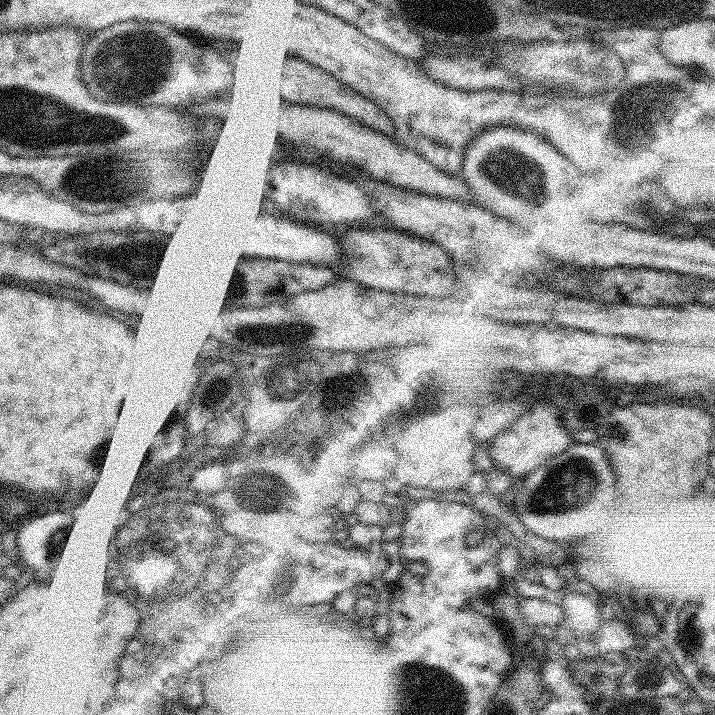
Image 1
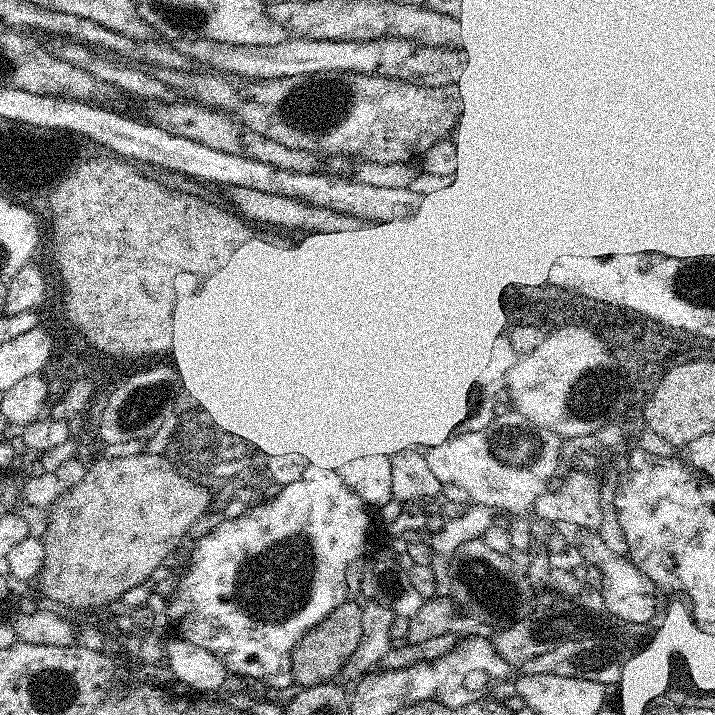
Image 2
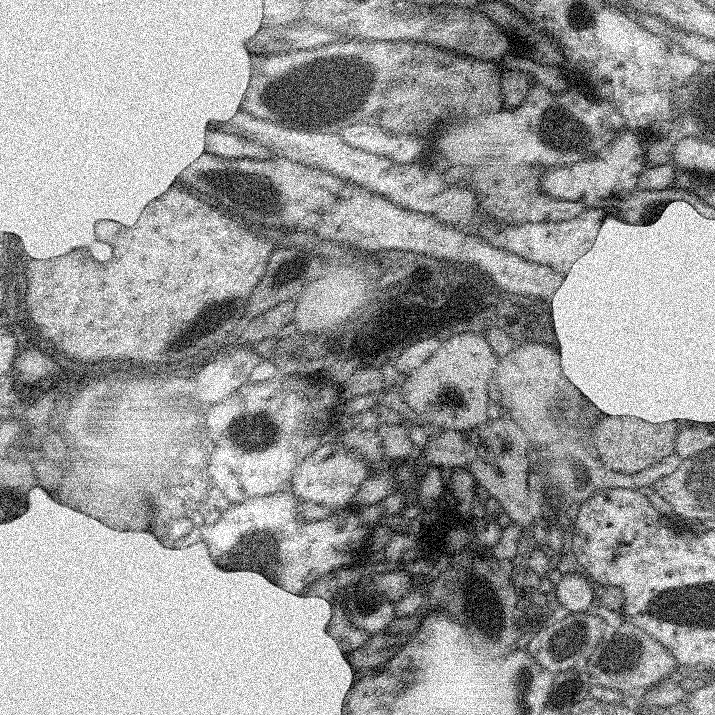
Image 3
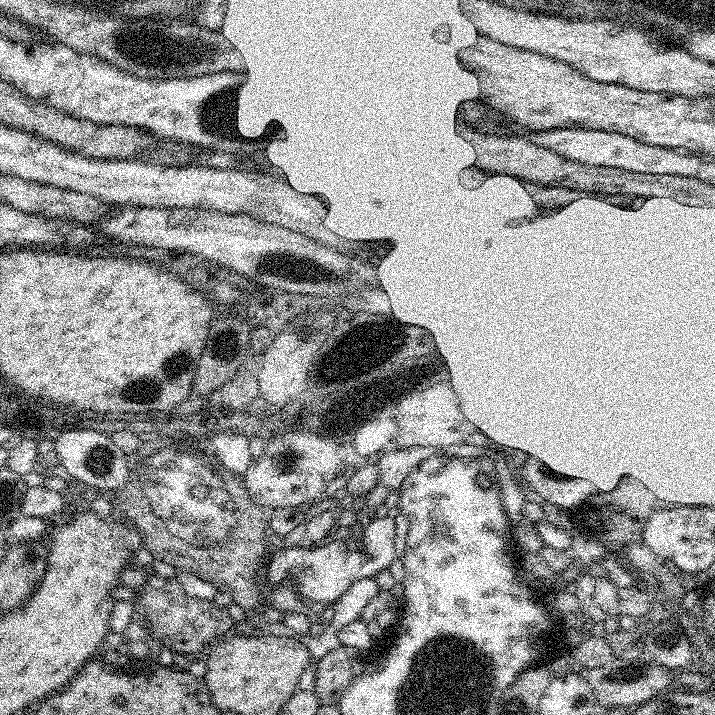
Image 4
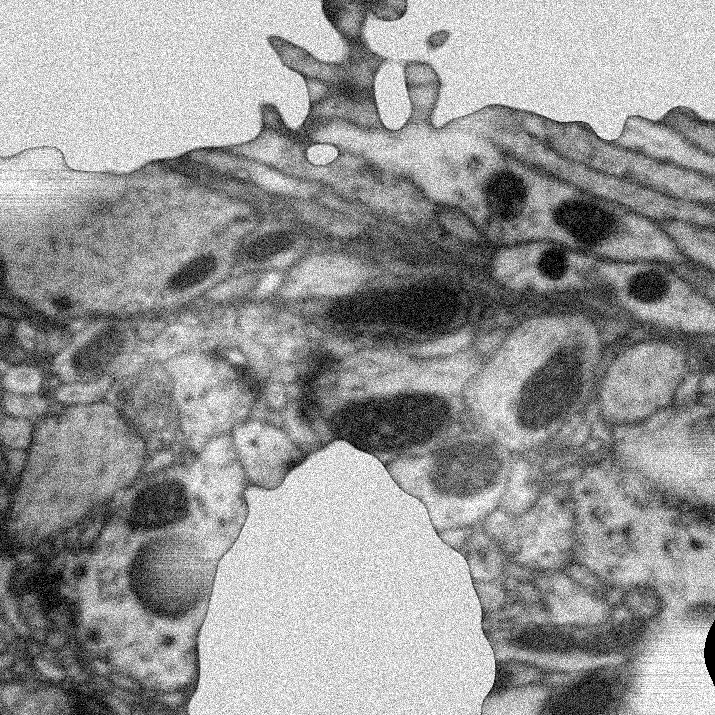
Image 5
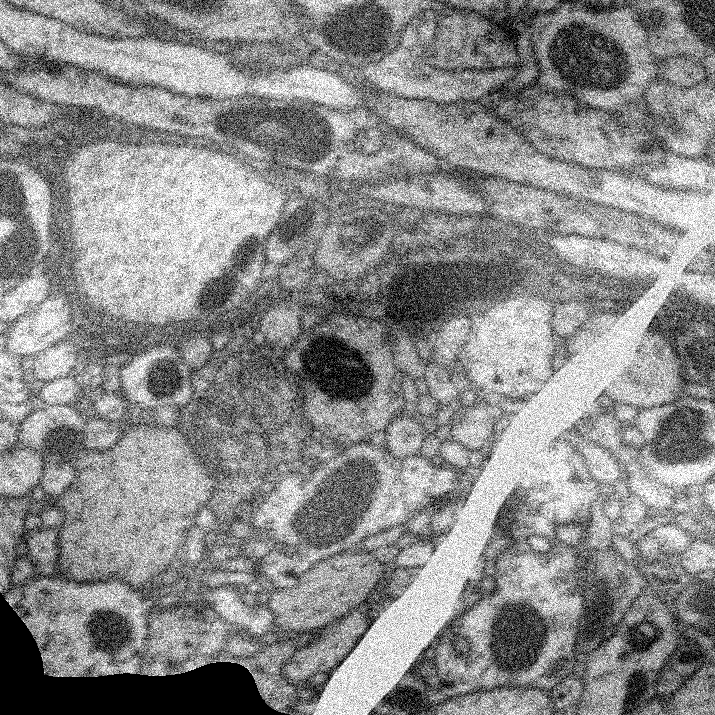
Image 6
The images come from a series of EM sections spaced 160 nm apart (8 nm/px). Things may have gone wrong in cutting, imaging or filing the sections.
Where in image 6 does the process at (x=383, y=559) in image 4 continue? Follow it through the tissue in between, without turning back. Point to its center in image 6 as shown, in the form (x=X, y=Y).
(x=363, y=493)

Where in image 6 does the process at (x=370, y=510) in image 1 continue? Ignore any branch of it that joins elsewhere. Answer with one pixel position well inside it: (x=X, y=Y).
(x=476, y=428)

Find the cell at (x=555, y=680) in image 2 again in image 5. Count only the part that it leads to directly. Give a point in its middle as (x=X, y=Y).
(x=506, y=712)

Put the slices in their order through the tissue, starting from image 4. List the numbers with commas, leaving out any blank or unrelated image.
4, 1, 6, 3, 2, 5

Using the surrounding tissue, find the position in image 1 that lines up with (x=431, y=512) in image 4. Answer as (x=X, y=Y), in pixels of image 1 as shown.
(x=421, y=559)

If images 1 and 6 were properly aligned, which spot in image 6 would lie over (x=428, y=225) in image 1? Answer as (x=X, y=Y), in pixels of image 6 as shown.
(x=506, y=98)

